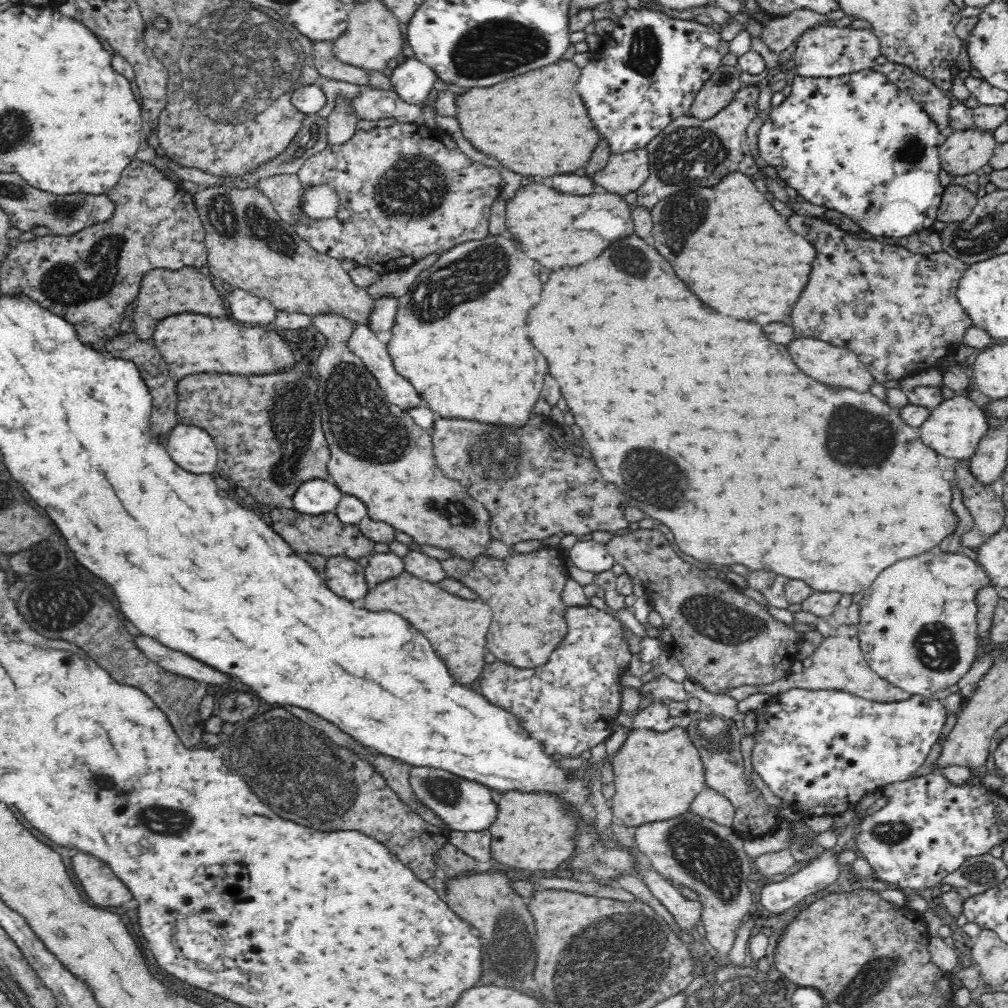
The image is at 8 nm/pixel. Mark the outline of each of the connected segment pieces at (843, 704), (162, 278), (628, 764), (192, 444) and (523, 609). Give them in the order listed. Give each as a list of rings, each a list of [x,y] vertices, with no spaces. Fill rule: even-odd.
[[[792,688],[785,693],[777,693],[769,698],[764,708],[756,709],[754,712],[756,714],[756,732],[752,735],[754,746],[751,753],[751,763],[755,772],[768,785],[770,792],[773,792],[778,798],[782,798],[788,806],[794,806],[794,808],[810,812],[812,815],[830,815],[832,817],[855,807],[857,802],[864,798],[868,792],[882,789],[893,782],[912,778],[912,774],[924,764],[932,746],[938,742],[946,724],[946,716],[949,713],[943,701],[920,695],[911,695],[905,701],[883,703],[874,702],[843,690],[804,690],[803,688]]]
[[[185,266],[178,270],[152,269],[140,282],[132,318],[132,332],[140,339],[148,340],[160,320],[182,312],[194,312],[216,318],[224,316],[226,308],[210,278],[206,278],[195,266]]]
[[[635,728],[613,757],[614,815],[628,826],[665,821],[689,810],[691,802],[705,789],[705,770],[699,750],[686,729],[658,732]]]
[[[178,423],[169,432],[166,444],[170,457],[192,474],[217,472],[217,447],[212,436],[202,427]]]
[[[545,547],[530,553],[508,554],[503,559],[480,555],[473,561],[468,561],[452,556],[440,560],[440,564],[445,570],[446,576],[474,590],[478,596],[482,592],[482,596],[492,604],[494,620],[492,620],[492,626],[490,626],[490,632],[488,632],[486,650],[490,650],[498,660],[502,660],[506,664],[534,669],[546,664],[550,655],[555,651],[554,648],[565,639],[564,636],[568,632],[568,625],[566,619],[564,619],[568,606],[562,600],[562,592],[568,579],[565,561],[566,557],[563,551]]]

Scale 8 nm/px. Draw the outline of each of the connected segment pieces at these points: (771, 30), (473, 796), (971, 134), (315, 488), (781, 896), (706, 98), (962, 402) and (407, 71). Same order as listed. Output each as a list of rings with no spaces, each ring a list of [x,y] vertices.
[[[799,9],[784,17],[772,18],[763,26],[761,38],[774,52],[780,53],[806,32],[806,30],[828,20],[827,14]]]
[[[414,766],[409,772],[410,788],[416,800],[436,816],[452,831],[479,831],[488,829],[498,814],[496,794],[479,782],[456,776],[447,770]]]
[[[972,126],[954,131],[942,143],[940,162],[942,169],[957,177],[974,172],[980,173],[984,164],[989,164],[997,142],[992,131]]]
[[[315,479],[304,482],[291,495],[291,508],[306,515],[335,513],[343,495],[334,482]]]
[[[819,849],[806,863],[782,881],[770,882],[761,890],[761,904],[774,914],[784,914],[806,896],[816,894],[839,876],[838,853]]]
[[[720,65],[697,94],[689,114],[706,120],[724,110],[744,87],[738,66]]]
[[[961,393],[944,399],[936,408],[931,409],[926,422],[917,429],[925,446],[936,451],[938,455],[962,462],[974,456],[978,443],[986,436],[989,428],[984,411],[965,396],[965,393]]]
[[[416,57],[406,58],[401,64],[392,64],[388,71],[394,91],[408,104],[422,104],[438,79],[434,70]]]

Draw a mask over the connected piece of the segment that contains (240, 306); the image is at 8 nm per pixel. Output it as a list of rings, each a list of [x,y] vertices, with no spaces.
[[[236,288],[228,296],[228,306],[230,306],[232,316],[240,322],[246,322],[246,324],[273,322],[278,311],[269,300],[252,296],[240,288]]]

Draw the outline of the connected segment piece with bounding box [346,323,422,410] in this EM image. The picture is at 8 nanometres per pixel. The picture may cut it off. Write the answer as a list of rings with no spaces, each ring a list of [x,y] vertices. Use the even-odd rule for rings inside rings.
[[[353,323],[353,331],[346,345],[376,377],[388,401],[407,410],[422,404],[422,398],[418,398],[414,386],[394,368],[387,344],[378,340],[376,333],[368,326]]]

